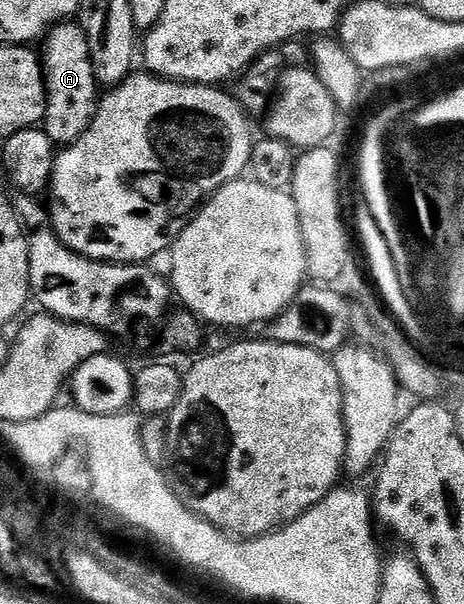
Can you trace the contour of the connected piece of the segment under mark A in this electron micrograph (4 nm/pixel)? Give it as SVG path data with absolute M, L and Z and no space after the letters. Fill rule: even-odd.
M72 20L53 26L43 38L45 46L39 49L39 56L45 71L45 90L49 102L45 108L43 128L53 140L54 146L64 147L75 143L87 131L97 114L99 84L92 66L91 51L88 49L88 35L81 25Z

